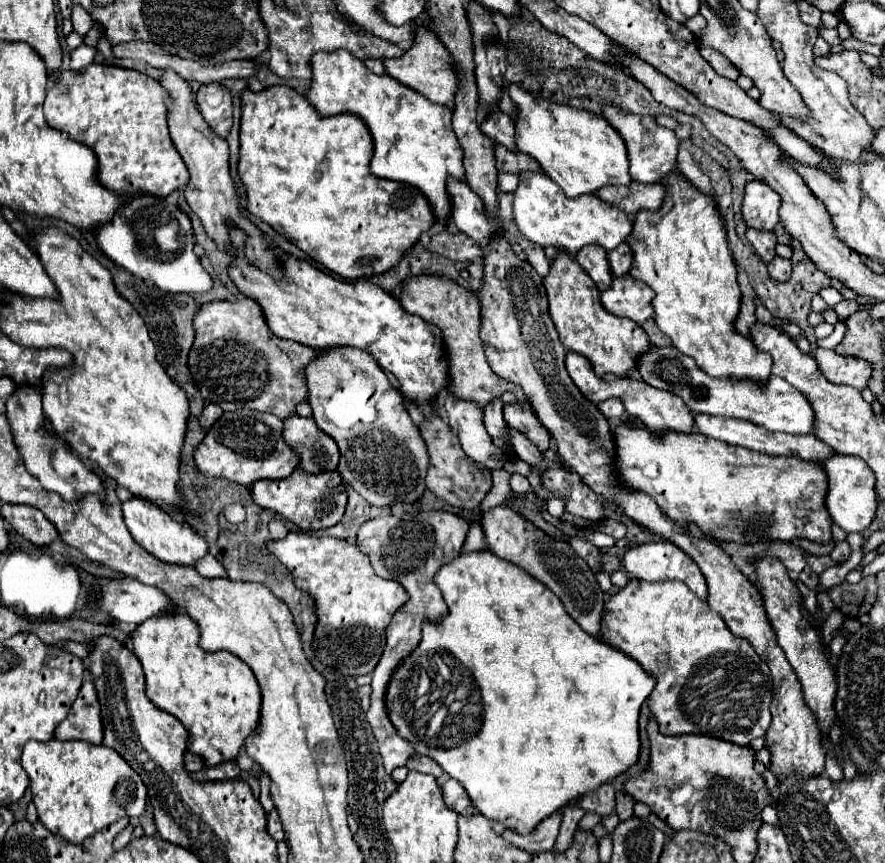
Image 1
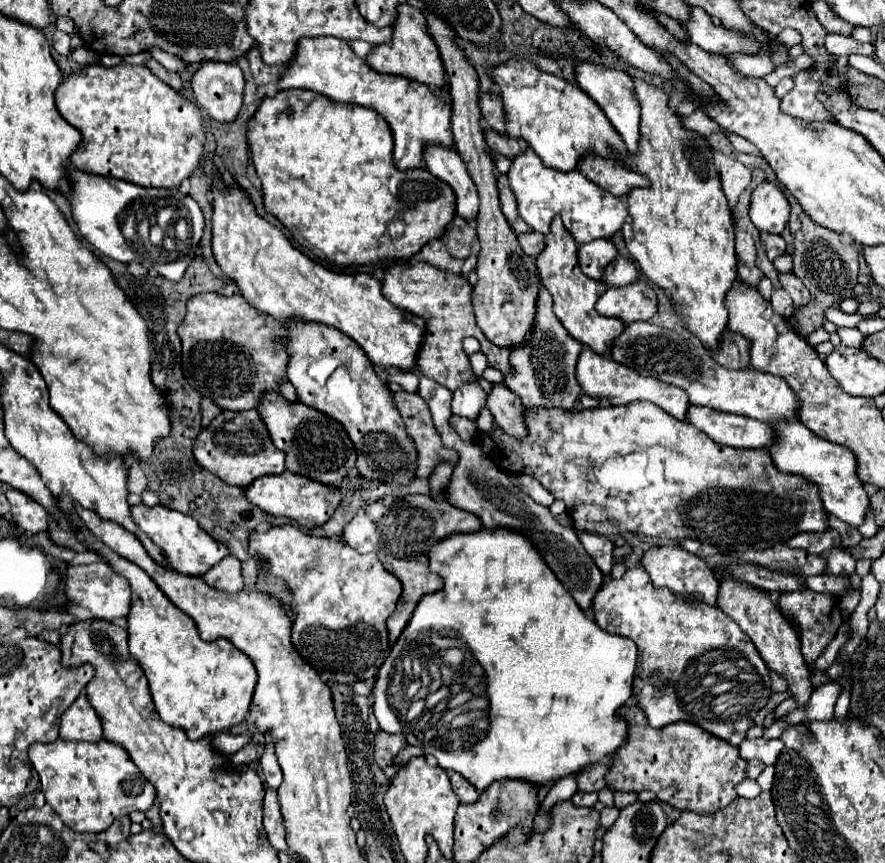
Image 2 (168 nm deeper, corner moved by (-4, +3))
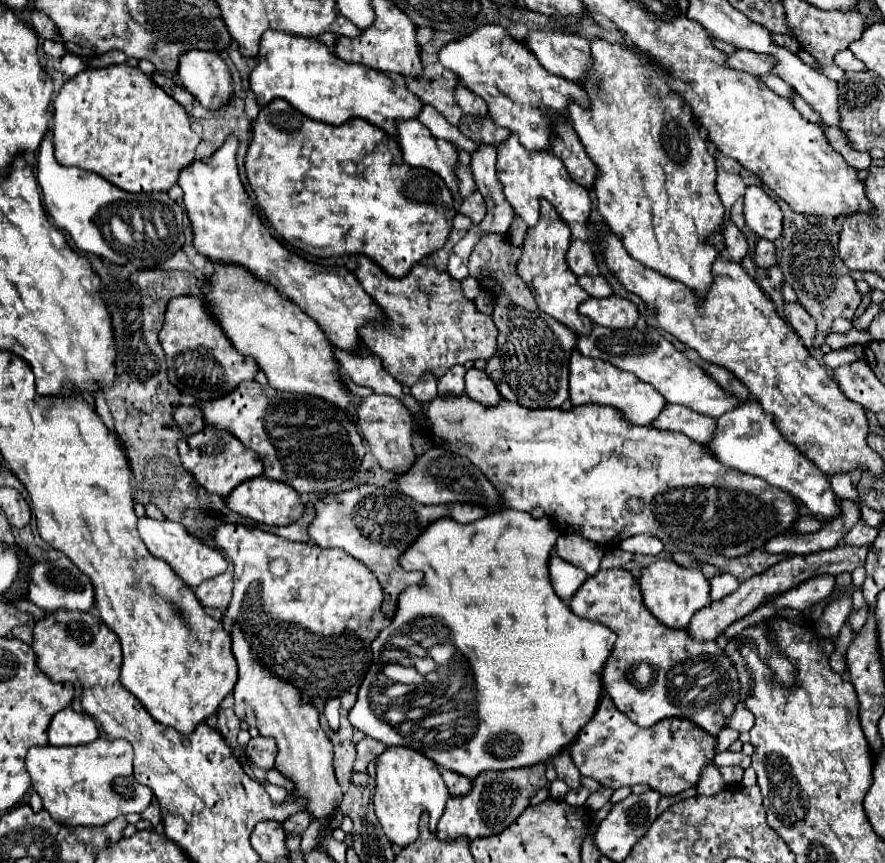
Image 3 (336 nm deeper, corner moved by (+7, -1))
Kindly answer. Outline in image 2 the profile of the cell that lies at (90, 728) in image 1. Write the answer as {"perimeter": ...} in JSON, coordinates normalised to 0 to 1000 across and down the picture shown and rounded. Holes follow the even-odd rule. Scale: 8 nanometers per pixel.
{"perimeter":[[[90,803],[90,808],[70,829],[68,856],[75,856],[75,859],[113,859],[115,856],[113,831],[104,822],[97,803]]]}

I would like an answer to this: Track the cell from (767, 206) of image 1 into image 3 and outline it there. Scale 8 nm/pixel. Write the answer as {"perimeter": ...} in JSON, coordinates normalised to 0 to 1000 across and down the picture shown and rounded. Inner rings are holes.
{"perimeter":[[[844,217],[842,221],[842,256],[860,277],[876,279],[882,275],[882,240],[860,217]]]}

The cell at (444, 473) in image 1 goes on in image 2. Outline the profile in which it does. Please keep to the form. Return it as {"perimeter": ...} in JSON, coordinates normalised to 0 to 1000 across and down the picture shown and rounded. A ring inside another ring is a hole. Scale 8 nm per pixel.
{"perimeter":[[[452,453],[452,455],[445,455],[445,465],[447,465],[447,472],[452,474],[459,499],[468,509],[472,520],[470,550],[477,555],[484,555],[490,548],[493,539],[497,539],[499,534],[508,537],[511,541],[518,539],[518,525],[499,516],[499,509],[490,497],[486,474],[477,465],[477,460],[472,455]]]}

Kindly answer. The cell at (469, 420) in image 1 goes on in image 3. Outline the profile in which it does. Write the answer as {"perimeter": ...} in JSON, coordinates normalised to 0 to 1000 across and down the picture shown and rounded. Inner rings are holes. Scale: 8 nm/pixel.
{"perimeter":[[[514,423],[507,428],[507,432],[503,432],[501,437],[496,437],[496,455],[505,458],[505,455],[514,455],[521,458],[525,451],[525,425],[523,423]]]}

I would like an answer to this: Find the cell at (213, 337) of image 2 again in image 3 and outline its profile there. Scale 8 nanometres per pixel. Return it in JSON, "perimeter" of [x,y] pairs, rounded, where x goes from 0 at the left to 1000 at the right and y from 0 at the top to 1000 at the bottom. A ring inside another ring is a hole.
{"perimeter":[[[207,342],[191,349],[186,372],[180,384],[180,397],[189,414],[191,441],[218,462],[241,462],[261,455],[272,441],[284,441],[290,432],[290,418],[268,409],[268,404],[252,388],[247,377],[238,370],[227,344]]]}

